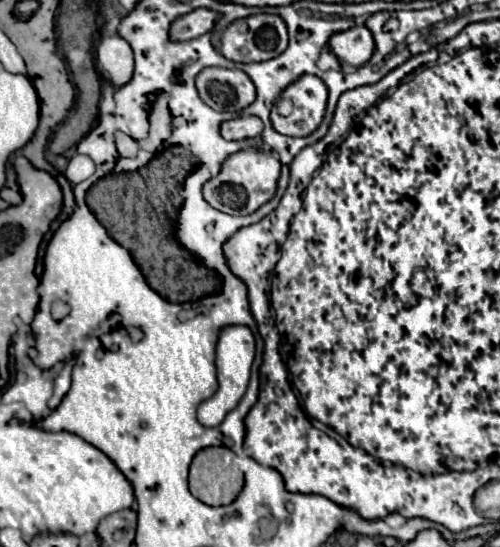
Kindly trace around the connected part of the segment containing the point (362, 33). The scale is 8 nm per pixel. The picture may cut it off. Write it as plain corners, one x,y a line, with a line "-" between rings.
356,25
348,31
334,33
334,37
330,37
330,49
342,63
362,67
374,55
376,43
372,31
366,25

